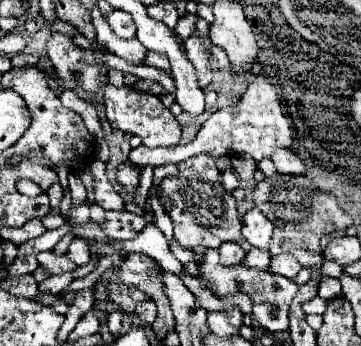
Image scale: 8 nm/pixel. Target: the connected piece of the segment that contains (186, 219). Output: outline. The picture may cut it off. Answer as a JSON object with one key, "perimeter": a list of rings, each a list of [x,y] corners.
{"perimeter":[[[207,153],[193,155],[187,161],[181,161],[177,169],[193,169],[193,179],[185,177],[183,171],[179,171],[177,177],[165,177],[157,187],[157,197],[171,199],[171,205],[165,207],[165,211],[173,221],[177,243],[185,249],[193,249],[219,247],[225,241],[237,241],[249,251],[251,245],[247,245],[241,235],[241,215],[237,211],[237,201],[219,183],[219,169],[215,165],[215,159],[207,157]]]}

